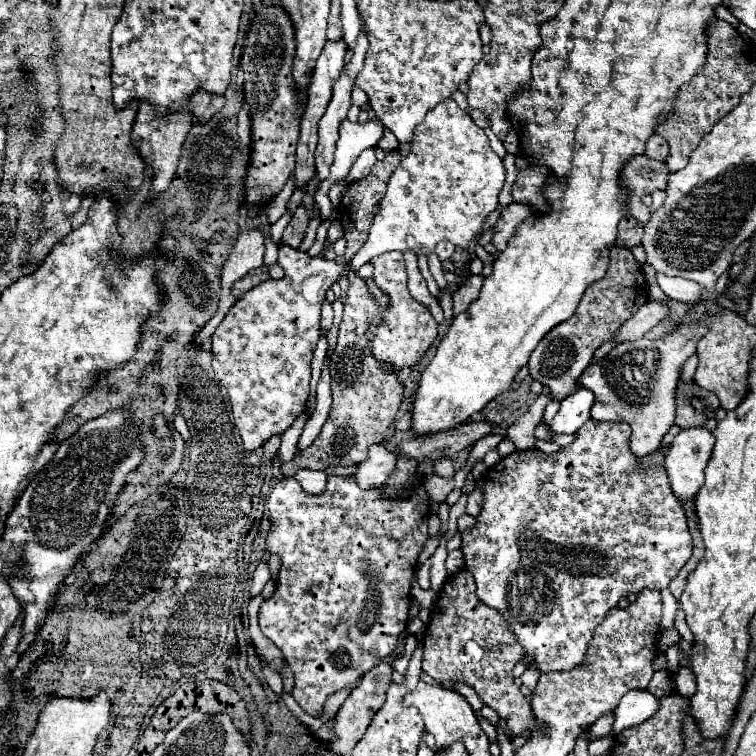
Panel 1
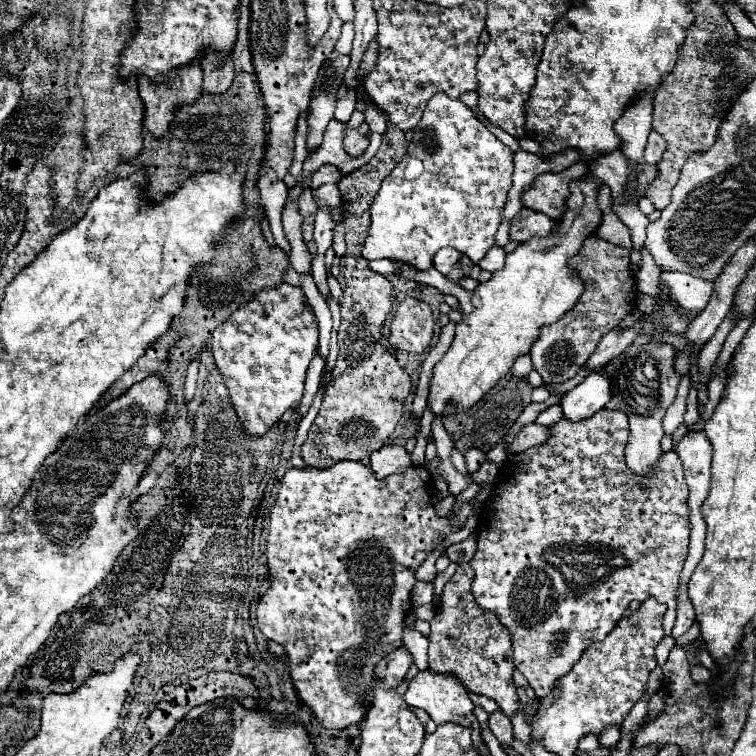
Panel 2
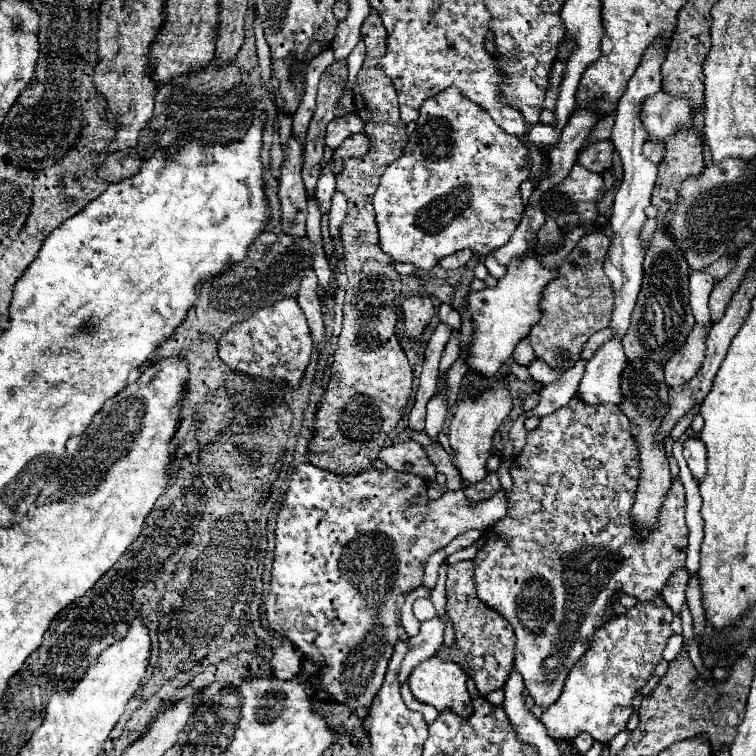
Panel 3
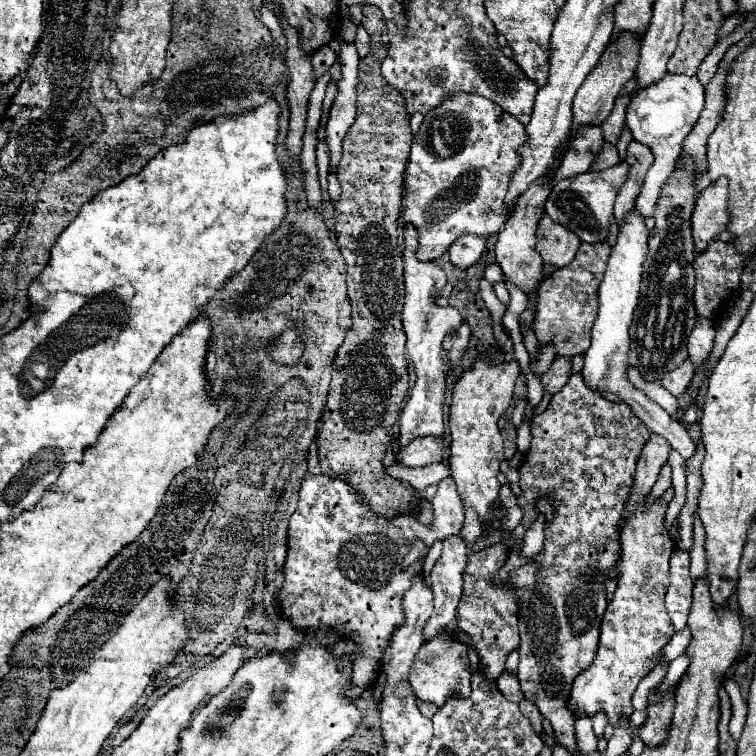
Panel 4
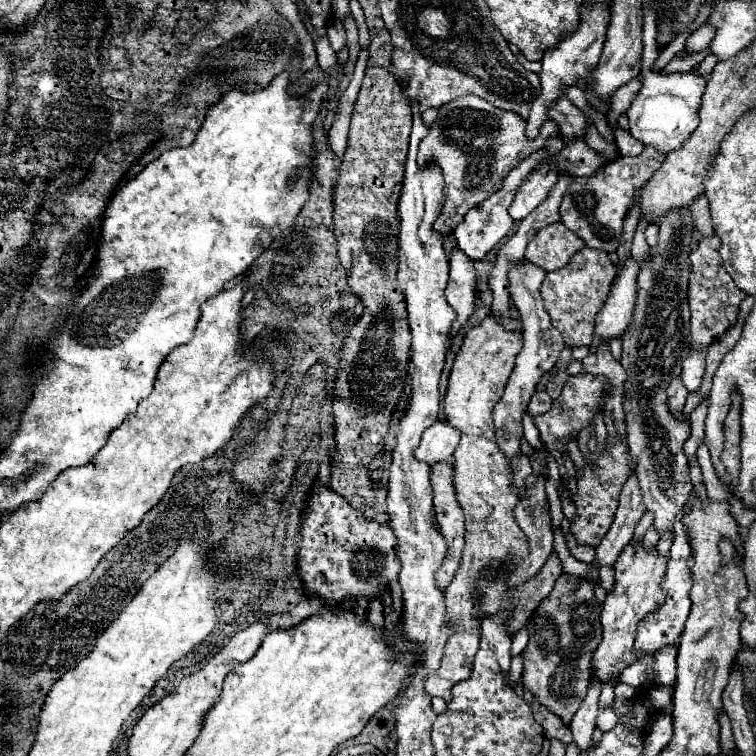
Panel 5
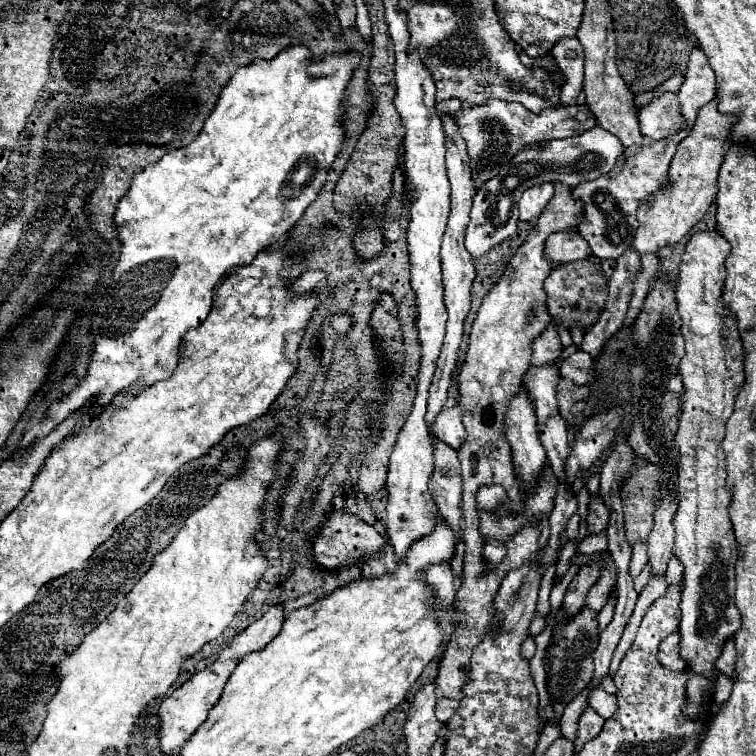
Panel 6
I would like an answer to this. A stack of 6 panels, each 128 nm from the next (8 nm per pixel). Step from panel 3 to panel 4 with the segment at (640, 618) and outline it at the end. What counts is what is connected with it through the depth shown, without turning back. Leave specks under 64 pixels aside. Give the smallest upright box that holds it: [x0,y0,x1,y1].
[572,502,674,724]

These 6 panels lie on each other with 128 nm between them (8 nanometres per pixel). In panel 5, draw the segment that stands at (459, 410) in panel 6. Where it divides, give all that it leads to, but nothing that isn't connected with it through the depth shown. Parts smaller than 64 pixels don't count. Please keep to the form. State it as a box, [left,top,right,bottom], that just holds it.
[414,420,460,464]

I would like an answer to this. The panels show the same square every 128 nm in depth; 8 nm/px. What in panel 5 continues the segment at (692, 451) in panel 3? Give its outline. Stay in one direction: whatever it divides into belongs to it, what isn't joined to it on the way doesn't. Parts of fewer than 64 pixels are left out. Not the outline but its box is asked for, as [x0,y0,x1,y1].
[592,258,638,348]

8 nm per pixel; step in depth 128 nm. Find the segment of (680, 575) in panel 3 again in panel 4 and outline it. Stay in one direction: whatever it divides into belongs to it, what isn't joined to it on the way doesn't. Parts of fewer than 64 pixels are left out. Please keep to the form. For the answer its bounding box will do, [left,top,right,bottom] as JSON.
[666,548,694,632]

